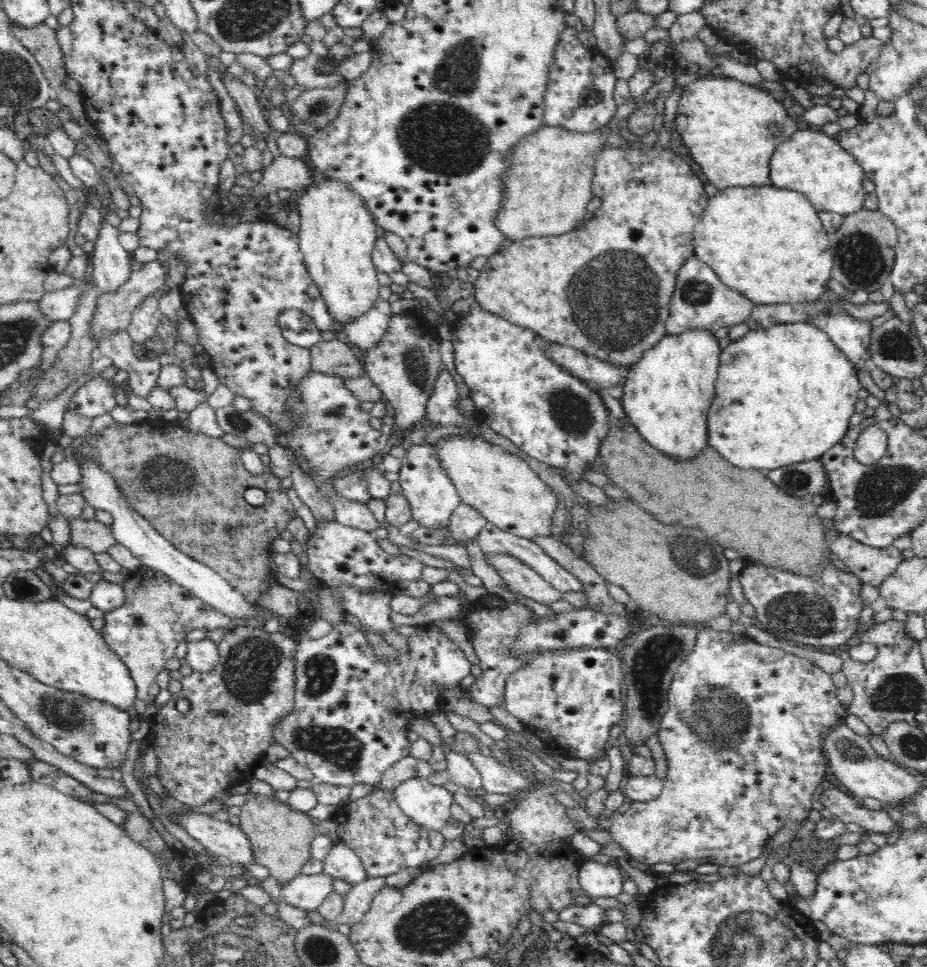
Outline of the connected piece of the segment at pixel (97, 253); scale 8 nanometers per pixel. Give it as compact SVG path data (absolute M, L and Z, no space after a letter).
M104 220L90 254L92 276L99 293L115 293L133 273L128 251L118 241L120 233L118 227Z

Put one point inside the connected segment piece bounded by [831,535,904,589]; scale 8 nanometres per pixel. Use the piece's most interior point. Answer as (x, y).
(871, 564)

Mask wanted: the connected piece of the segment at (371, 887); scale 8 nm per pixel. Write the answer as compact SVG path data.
M368 877L352 885L349 893L344 897L343 911L336 923L348 924L350 927L358 924L368 912L372 898L380 888L384 888L384 877Z

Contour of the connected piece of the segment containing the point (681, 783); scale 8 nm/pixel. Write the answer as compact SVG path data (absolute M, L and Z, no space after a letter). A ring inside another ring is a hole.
M704 626L696 634L692 652L684 658L678 666L669 688L669 707L661 722L659 742L664 747L668 759L668 772L663 781L663 789L656 800L648 802L631 801L626 812L616 815L610 820L610 835L631 859L646 865L669 862L680 864L690 858L711 858L710 863L716 866L742 866L754 858L758 858L766 842L780 830L780 824L802 823L807 820L812 810L812 800L818 795L820 782L827 776L827 759L824 758L824 734L837 725L836 714L836 686L830 674L807 659L784 652L780 648L772 648L753 641L747 634L738 634L731 631L718 632Z

